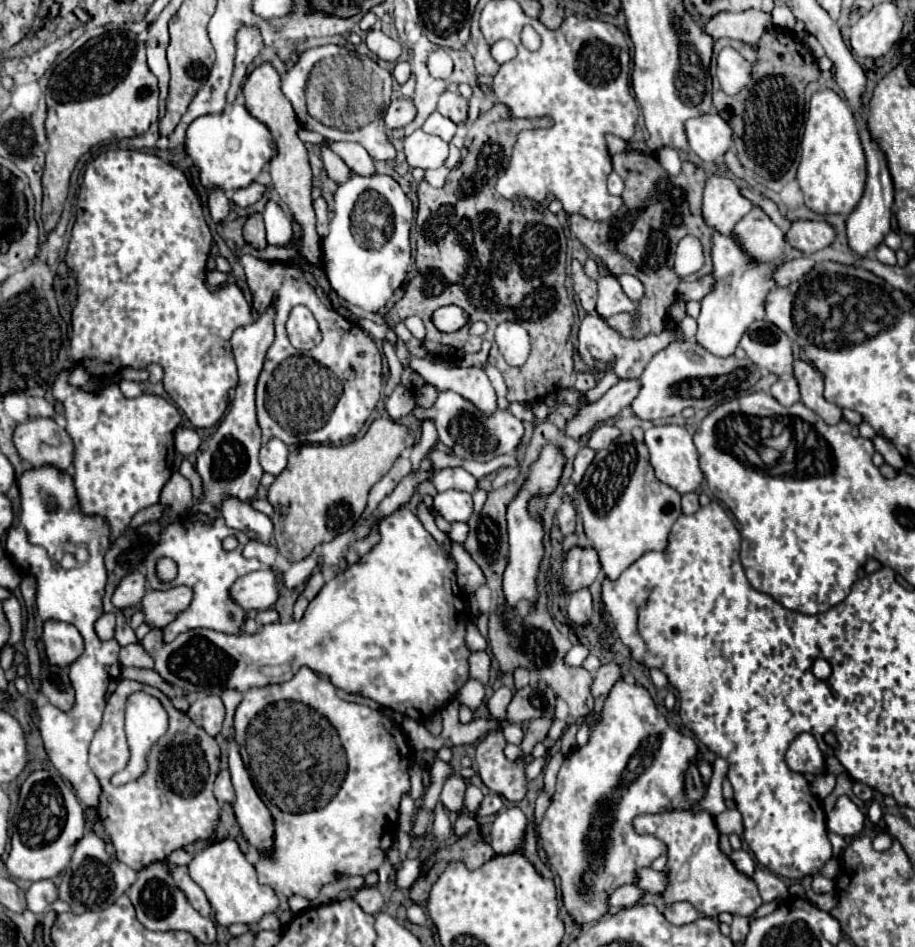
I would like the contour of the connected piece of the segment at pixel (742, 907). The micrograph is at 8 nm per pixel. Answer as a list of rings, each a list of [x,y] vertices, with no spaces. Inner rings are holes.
[[[669,810],[657,816],[639,816],[635,818],[635,830],[651,832],[667,844],[669,862],[665,870],[669,886],[663,892],[667,904],[685,900],[691,902],[697,912],[711,918],[719,916],[721,912],[751,916],[763,904],[757,884],[749,876],[739,872],[733,862],[719,850],[719,830],[715,826],[715,818],[709,812],[691,814]]]

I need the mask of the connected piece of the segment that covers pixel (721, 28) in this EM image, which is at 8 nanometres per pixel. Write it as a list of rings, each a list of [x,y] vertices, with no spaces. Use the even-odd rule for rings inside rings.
[[[747,10],[747,12],[737,12],[737,14],[721,12],[719,16],[711,18],[705,24],[705,34],[709,34],[713,40],[733,38],[757,48],[759,38],[771,26],[773,26],[771,12],[763,12],[763,10]]]

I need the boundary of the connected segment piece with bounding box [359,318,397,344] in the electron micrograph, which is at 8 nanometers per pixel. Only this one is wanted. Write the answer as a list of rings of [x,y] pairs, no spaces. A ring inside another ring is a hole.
[[[361,318],[361,322],[359,322],[359,326],[373,338],[373,340],[383,340],[383,338],[389,338],[389,342],[391,344],[395,344],[395,340],[397,340],[397,336],[395,336],[395,332],[391,330],[391,328],[387,328],[387,326],[383,326],[383,324],[377,324],[377,322],[373,322],[373,320],[369,320],[369,318]]]

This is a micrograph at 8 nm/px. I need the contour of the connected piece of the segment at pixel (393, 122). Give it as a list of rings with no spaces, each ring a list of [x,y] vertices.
[[[393,98],[389,108],[385,110],[385,126],[387,128],[403,128],[407,126],[417,114],[417,108],[411,98]]]

